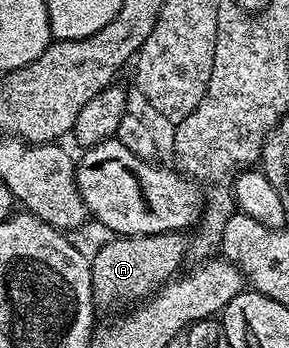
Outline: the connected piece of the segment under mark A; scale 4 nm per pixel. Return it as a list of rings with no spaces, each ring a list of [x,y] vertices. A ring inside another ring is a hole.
[[[164,231],[158,235],[127,235],[110,240],[97,252],[92,252],[89,265],[93,301],[98,308],[125,309],[140,304],[174,278],[182,270],[181,262],[187,259],[187,239],[180,231]]]

